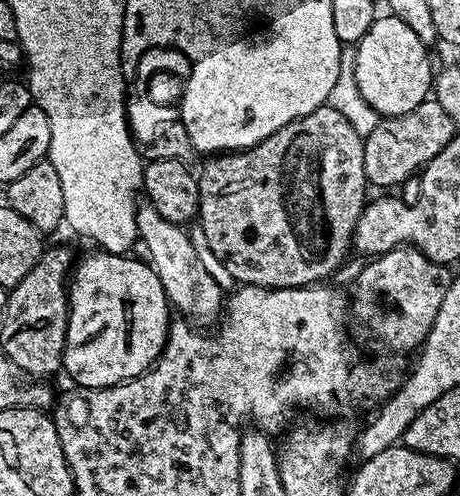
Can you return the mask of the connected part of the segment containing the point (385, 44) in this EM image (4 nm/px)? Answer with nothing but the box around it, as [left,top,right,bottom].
[354,16,434,118]

